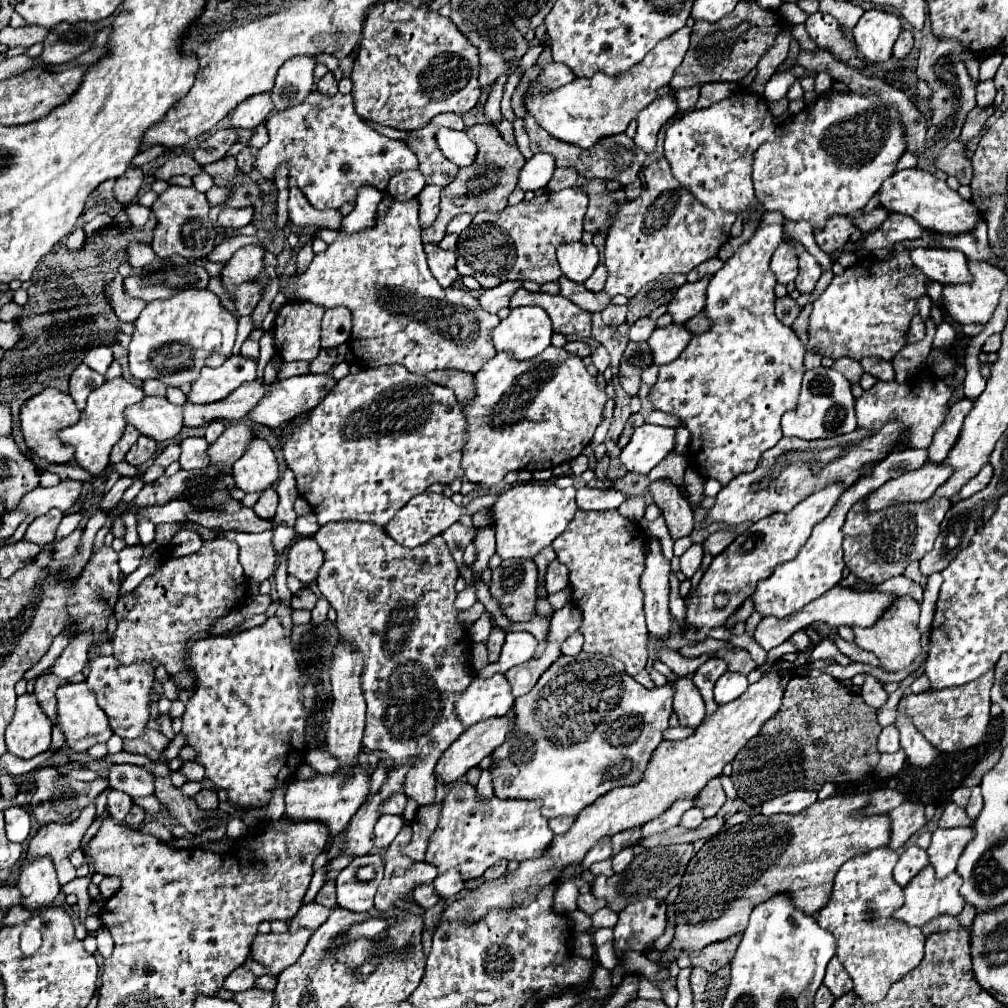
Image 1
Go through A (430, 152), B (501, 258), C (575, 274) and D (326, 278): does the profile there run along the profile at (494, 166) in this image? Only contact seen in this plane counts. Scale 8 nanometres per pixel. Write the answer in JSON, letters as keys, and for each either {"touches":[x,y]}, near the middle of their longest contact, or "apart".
{"A":{"touches":[454,180]},"B":{"touches":[490,211]},"C":"apart","D":{"touches":[421,237]}}

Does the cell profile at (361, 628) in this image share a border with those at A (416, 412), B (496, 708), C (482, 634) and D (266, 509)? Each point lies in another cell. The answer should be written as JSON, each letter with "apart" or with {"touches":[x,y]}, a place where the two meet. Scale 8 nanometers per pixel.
{"A":{"touches":[354,520]},"B":{"touches":[455,703]},"C":{"touches":[470,636]},"D":"apart"}

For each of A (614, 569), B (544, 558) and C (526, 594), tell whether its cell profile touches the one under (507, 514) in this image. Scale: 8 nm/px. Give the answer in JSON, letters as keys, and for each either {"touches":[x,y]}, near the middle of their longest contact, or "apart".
{"A":{"touches":[565,528]},"B":{"touches":[541,549]},"C":{"touches":[518,557]}}

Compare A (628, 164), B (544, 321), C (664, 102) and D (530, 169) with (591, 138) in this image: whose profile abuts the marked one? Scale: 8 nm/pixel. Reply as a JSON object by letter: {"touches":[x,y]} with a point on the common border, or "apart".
{"A":{"touches":[566,142]},"B":"apart","C":{"touches":[646,106]},"D":"apart"}

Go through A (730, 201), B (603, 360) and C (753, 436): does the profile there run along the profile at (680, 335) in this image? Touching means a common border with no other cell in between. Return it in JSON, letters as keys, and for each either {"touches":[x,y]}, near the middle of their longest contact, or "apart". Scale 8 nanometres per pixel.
{"A":"apart","B":"apart","C":{"touches":[680,354]}}

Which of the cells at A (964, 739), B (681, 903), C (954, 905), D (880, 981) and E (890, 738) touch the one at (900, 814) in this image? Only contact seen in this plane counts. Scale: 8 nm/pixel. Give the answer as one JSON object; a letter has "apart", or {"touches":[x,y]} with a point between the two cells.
{"A":"apart","B":{"touches":[889,829]},"C":"apart","D":{"touches":[892,848]},"E":"apart"}

